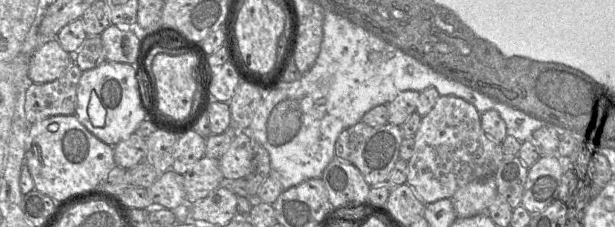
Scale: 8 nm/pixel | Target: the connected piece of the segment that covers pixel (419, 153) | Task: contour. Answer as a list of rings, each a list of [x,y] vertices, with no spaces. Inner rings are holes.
[[[439,96],[431,111],[422,117],[414,141],[406,183],[423,204],[450,199],[467,183],[492,177],[504,157],[501,143],[484,134],[477,109],[455,96]]]

